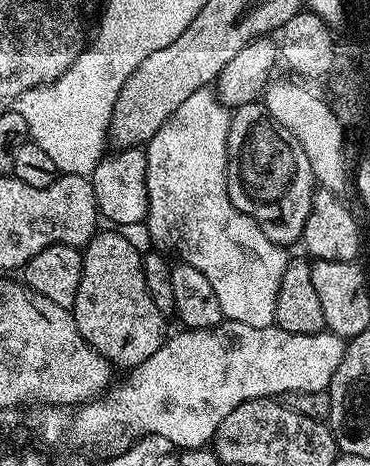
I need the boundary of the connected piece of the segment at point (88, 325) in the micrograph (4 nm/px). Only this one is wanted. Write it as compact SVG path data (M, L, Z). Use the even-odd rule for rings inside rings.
M119 231L94 233L83 247L79 291L71 310L79 335L114 366L142 365L166 340L166 314L155 307L143 279L142 254Z

